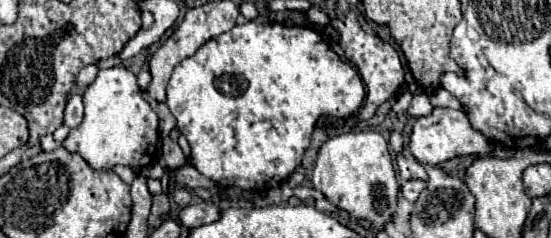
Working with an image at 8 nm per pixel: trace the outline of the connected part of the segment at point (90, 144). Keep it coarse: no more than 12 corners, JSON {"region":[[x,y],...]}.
{"region":[[123,65],[83,93],[63,147],[95,171],[153,163],[159,119]]}

